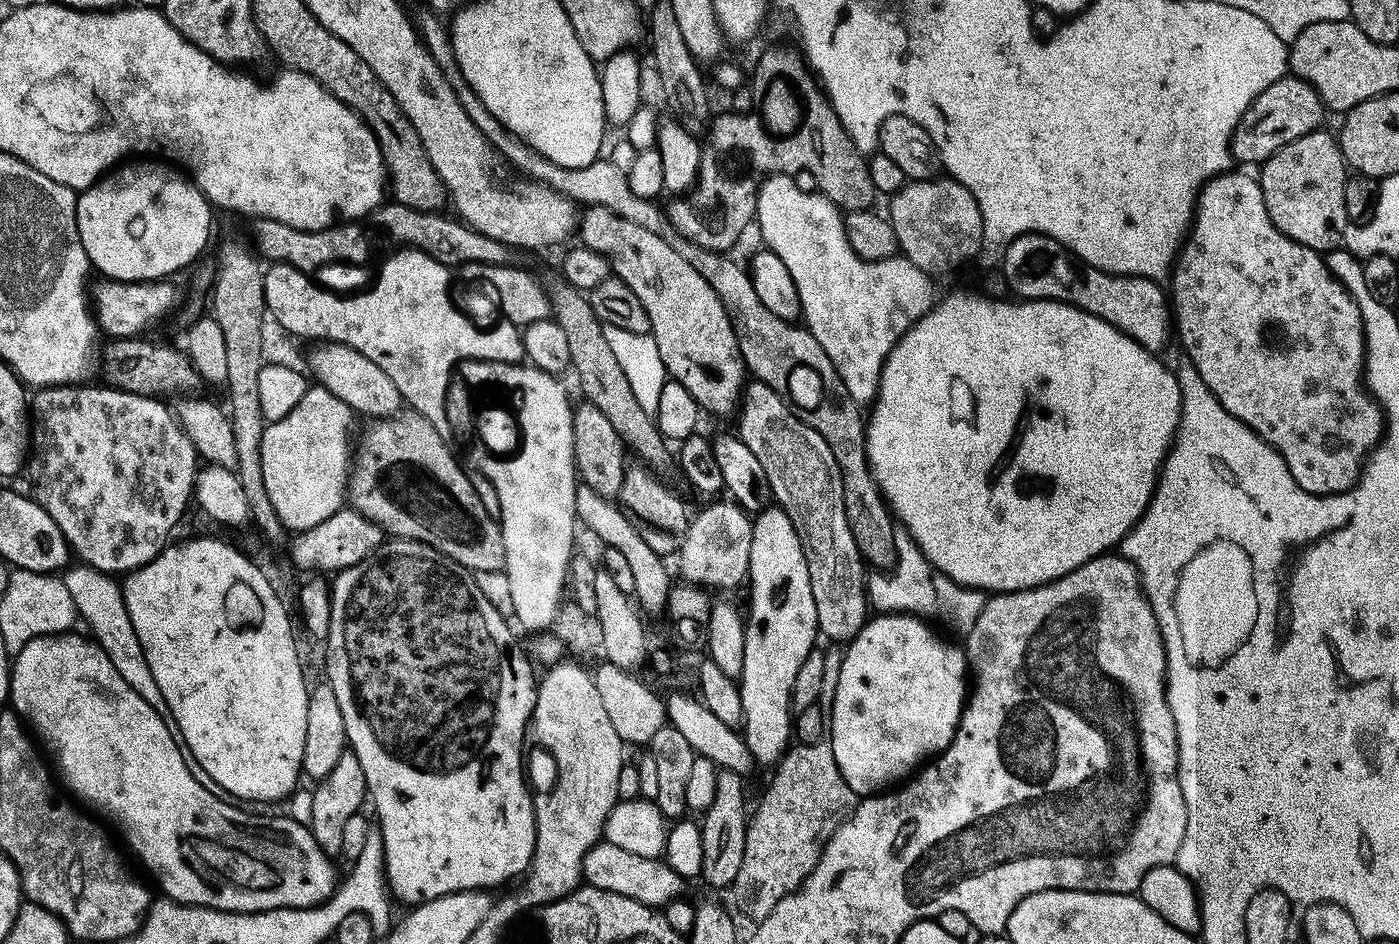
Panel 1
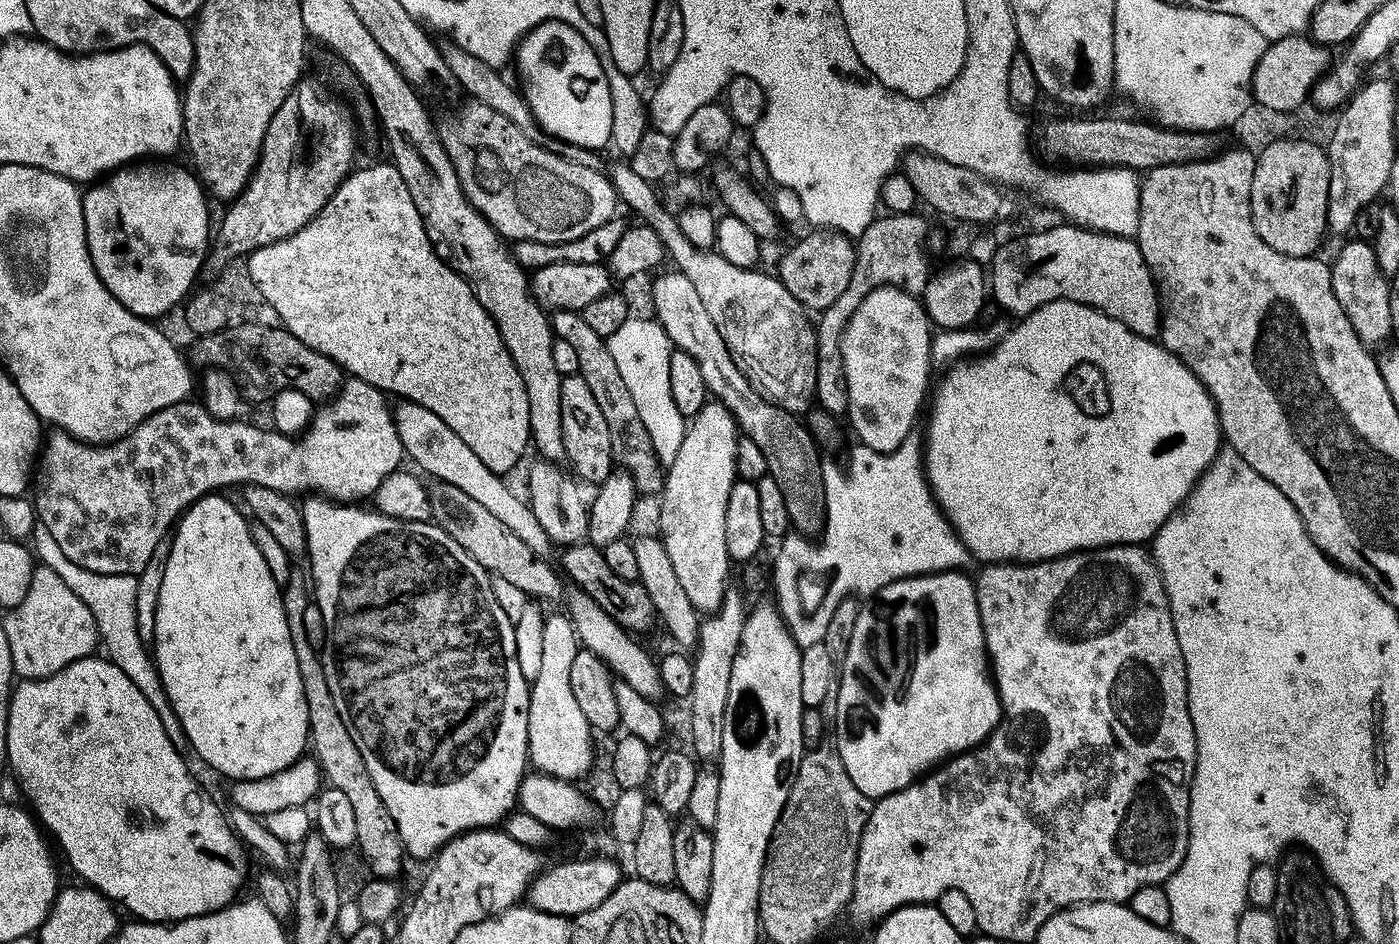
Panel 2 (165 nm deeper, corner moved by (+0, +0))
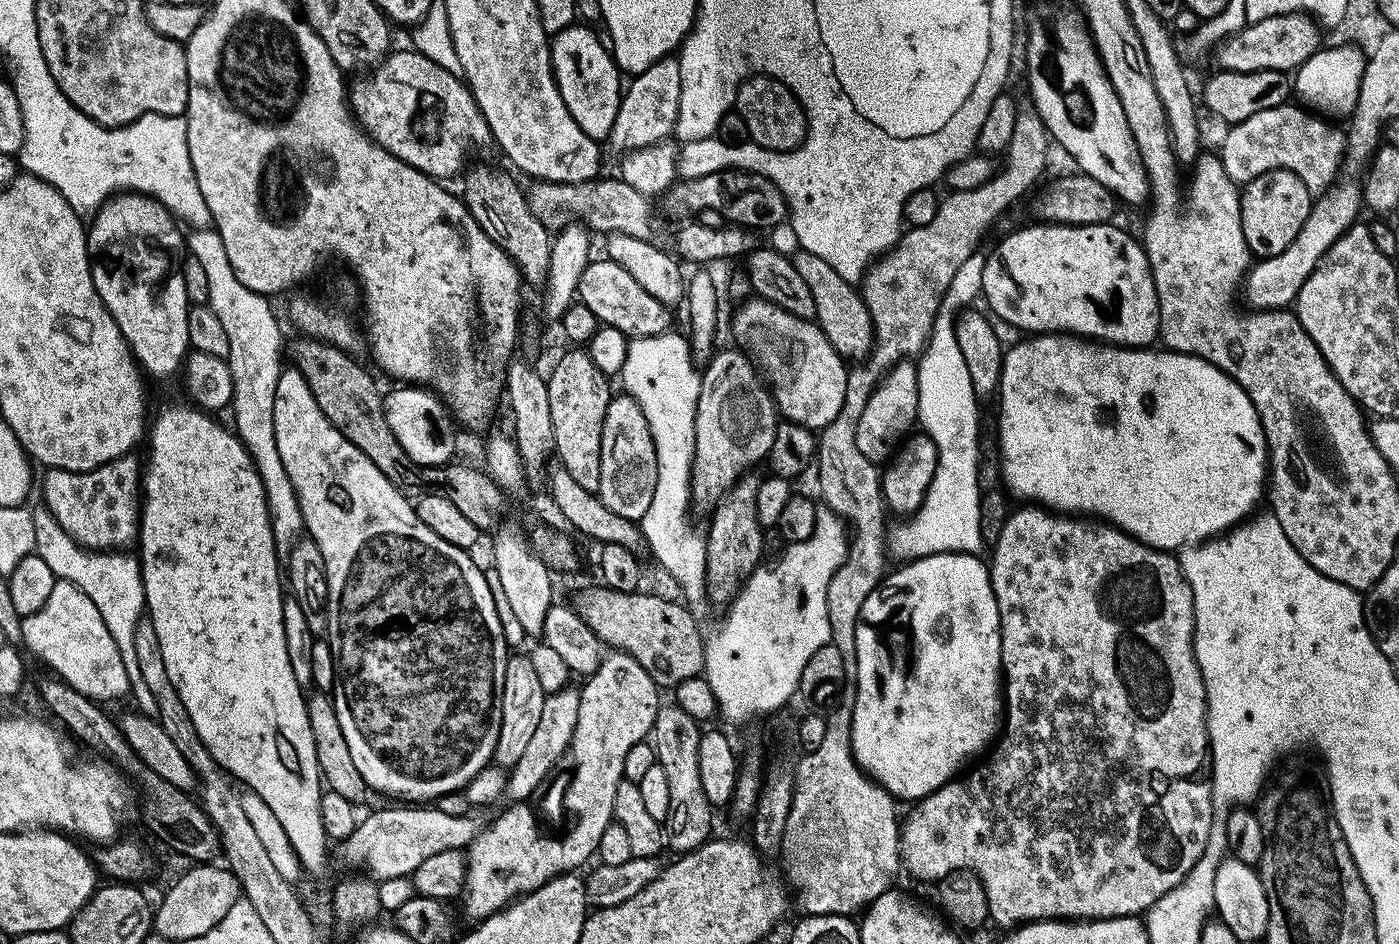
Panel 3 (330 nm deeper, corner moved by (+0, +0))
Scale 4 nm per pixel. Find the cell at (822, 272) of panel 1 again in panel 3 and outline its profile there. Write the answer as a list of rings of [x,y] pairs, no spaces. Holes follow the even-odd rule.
[[[912,362],[893,364],[881,376],[879,384],[870,394],[870,398],[866,402],[866,410],[862,410],[862,418],[856,427],[856,445],[862,453],[862,458],[866,458],[877,466],[883,465],[897,451],[901,441],[913,431],[918,414],[917,365]]]

